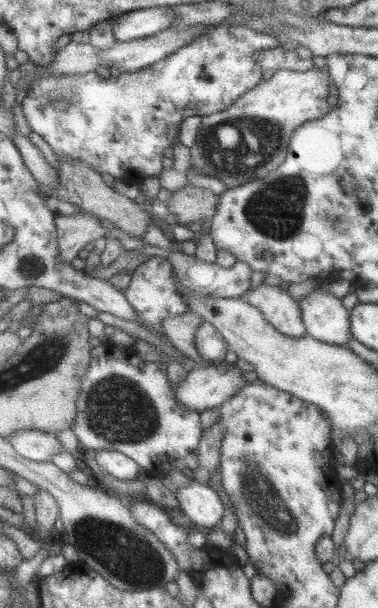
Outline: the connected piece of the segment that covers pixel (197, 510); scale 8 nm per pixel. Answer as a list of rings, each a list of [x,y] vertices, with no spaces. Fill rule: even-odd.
[[[190,480],[175,491],[182,512],[189,517],[192,526],[206,531],[218,529],[225,518],[226,508],[217,490],[209,483]]]

